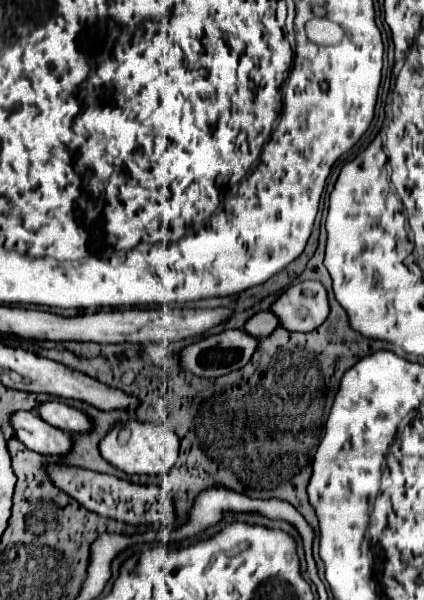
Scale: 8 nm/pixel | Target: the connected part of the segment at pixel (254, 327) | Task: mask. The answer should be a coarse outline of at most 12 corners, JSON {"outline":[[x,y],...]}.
{"outline":[[268,311],[252,315],[244,331],[262,339],[278,327],[276,315]]}

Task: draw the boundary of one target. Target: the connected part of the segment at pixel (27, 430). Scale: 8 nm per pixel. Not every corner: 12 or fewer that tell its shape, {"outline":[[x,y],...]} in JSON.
{"outline":[[32,411],[12,413],[12,429],[28,449],[66,455],[72,435]]}

